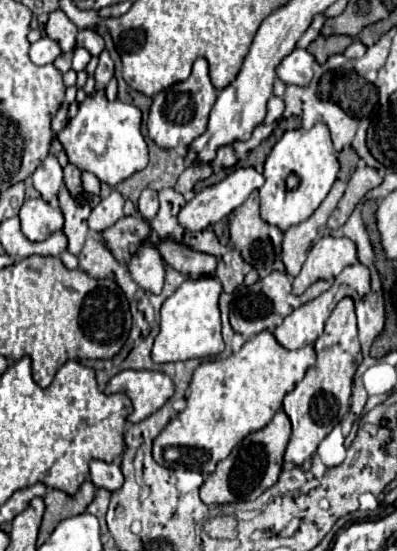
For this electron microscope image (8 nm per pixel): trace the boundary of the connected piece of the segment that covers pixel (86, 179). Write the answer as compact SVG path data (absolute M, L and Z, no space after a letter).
M83 173L83 187L85 187L85 191L87 193L91 193L91 195L95 195L95 197L99 197L99 189L101 189L101 183L99 183L99 179L95 177L95 175L91 175L91 173Z

